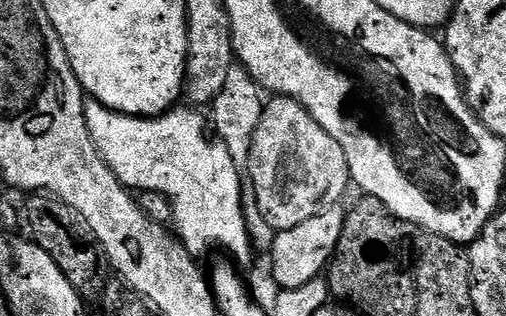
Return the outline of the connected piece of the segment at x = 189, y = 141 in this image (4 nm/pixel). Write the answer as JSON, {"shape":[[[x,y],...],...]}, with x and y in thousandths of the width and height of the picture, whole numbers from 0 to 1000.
{"shape":[[[182,313],[168,323],[168,373],[172,377],[172,415],[180,427],[180,440],[188,453],[188,465],[196,478],[196,491],[204,491],[204,516],[211,516],[211,528],[219,528],[219,541],[237,566],[241,585],[257,604],[306,604],[314,617],[322,617],[342,646],[340,722],[346,728],[348,747],[366,772],[366,791],[383,807],[395,807],[411,794],[419,775],[439,775],[457,810],[458,823],[484,826],[496,810],[496,778],[490,744],[488,706],[482,693],[482,661],[476,652],[476,582],[480,576],[478,544],[464,528],[462,506],[457,503],[455,481],[449,478],[449,456],[431,443],[417,418],[415,386],[409,380],[395,342],[389,339],[344,339],[330,358],[320,358],[314,370],[261,370],[249,358],[229,358],[223,345],[211,342],[204,326]]]}

